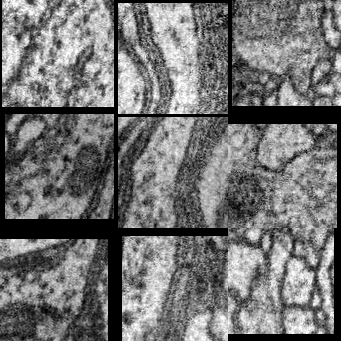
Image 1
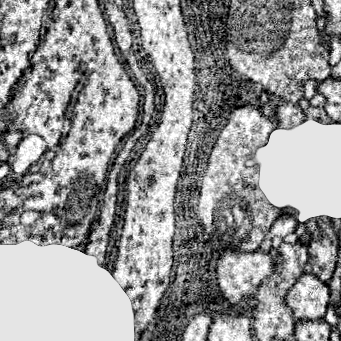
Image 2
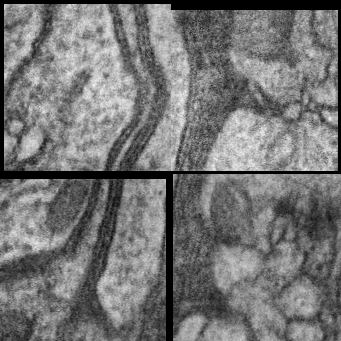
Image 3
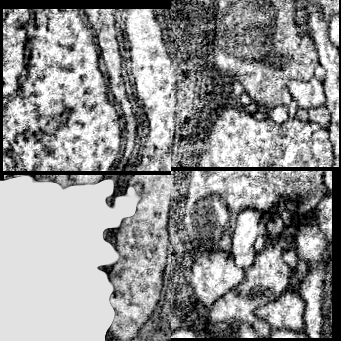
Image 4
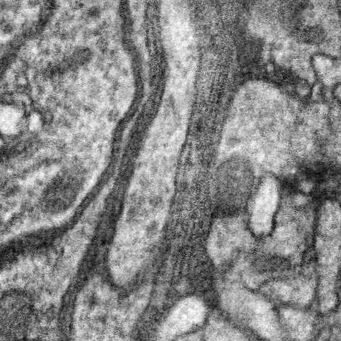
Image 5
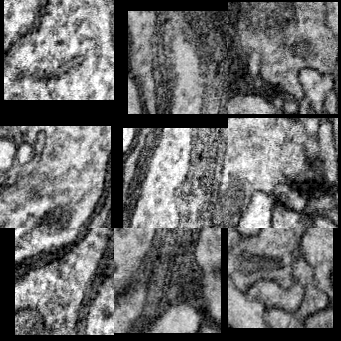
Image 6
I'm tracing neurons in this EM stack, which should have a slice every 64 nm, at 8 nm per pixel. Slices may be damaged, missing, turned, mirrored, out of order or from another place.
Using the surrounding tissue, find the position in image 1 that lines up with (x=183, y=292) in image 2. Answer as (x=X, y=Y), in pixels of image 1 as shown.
(x=185, y=291)

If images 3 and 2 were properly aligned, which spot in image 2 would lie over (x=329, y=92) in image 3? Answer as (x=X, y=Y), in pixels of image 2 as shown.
(x=332, y=86)

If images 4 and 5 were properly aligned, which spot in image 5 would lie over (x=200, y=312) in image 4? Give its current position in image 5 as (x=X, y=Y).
(x=213, y=279)

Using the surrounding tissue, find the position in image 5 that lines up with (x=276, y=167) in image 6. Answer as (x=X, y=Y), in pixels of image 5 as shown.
(x=286, y=149)

